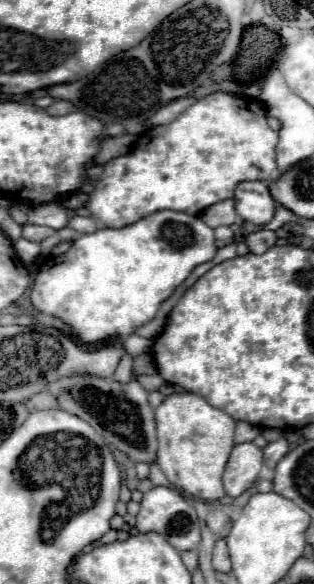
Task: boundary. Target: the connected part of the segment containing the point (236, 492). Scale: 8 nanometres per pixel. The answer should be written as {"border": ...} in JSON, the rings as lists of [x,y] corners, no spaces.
{"border":[[[239,443],[233,447],[225,475],[223,487],[229,497],[239,497],[257,479],[263,465],[263,451],[255,443]]]}

